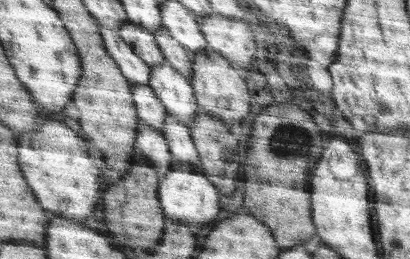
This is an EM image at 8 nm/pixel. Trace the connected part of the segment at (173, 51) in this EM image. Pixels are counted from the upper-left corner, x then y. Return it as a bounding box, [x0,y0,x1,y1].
[156,28,196,83]

